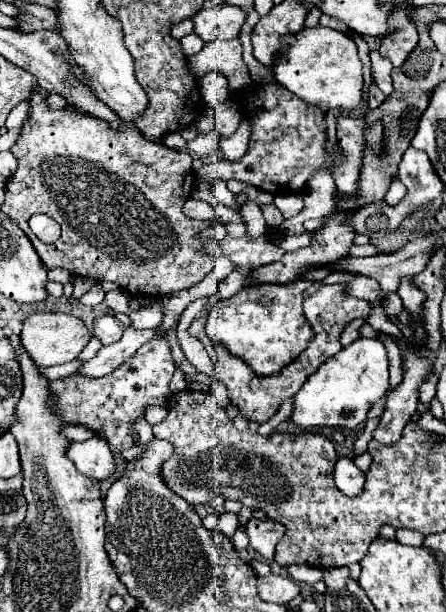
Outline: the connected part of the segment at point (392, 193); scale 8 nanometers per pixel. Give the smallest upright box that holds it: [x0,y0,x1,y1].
[385,177,405,205]

